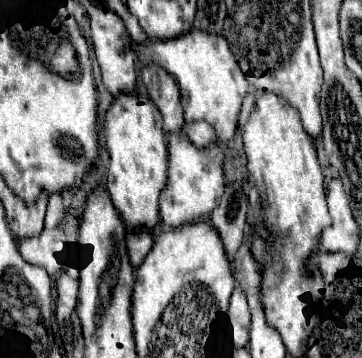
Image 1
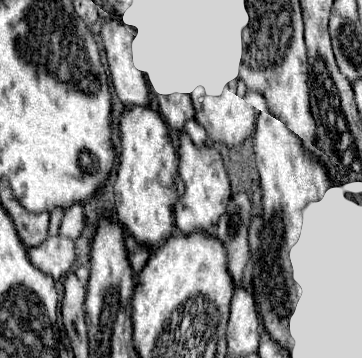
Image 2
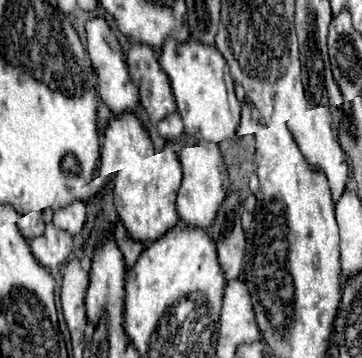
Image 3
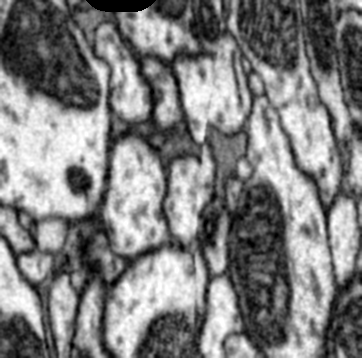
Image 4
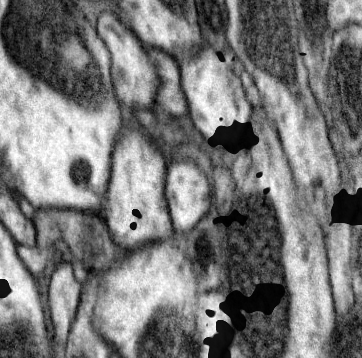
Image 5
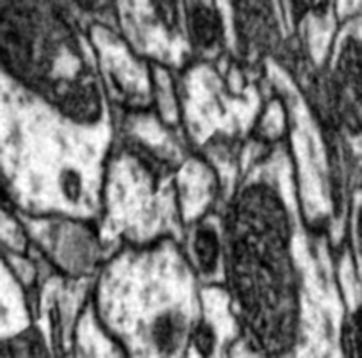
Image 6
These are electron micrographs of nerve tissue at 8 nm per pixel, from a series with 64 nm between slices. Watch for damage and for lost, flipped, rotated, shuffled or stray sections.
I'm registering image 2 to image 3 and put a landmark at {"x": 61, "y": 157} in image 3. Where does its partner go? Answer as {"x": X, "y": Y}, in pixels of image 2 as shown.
{"x": 79, "y": 159}

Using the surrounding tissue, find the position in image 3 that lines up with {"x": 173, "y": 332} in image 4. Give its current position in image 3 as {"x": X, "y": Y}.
{"x": 184, "y": 316}

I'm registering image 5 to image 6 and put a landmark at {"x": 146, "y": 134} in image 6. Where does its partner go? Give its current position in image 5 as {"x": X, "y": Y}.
{"x": 155, "y": 126}

